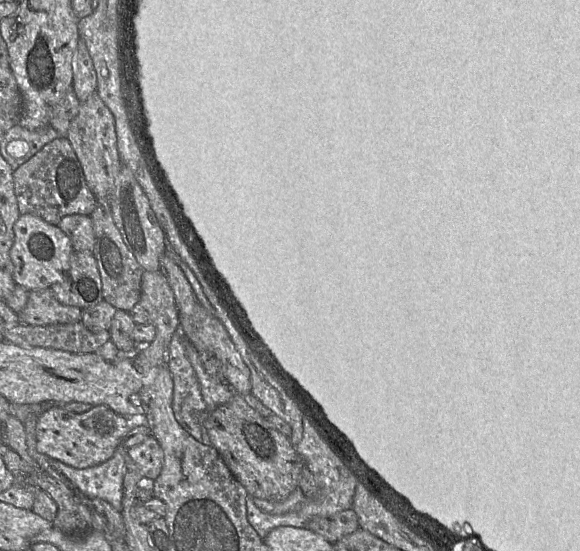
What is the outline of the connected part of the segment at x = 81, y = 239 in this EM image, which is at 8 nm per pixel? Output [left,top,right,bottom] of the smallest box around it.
[57,215,95,253]

